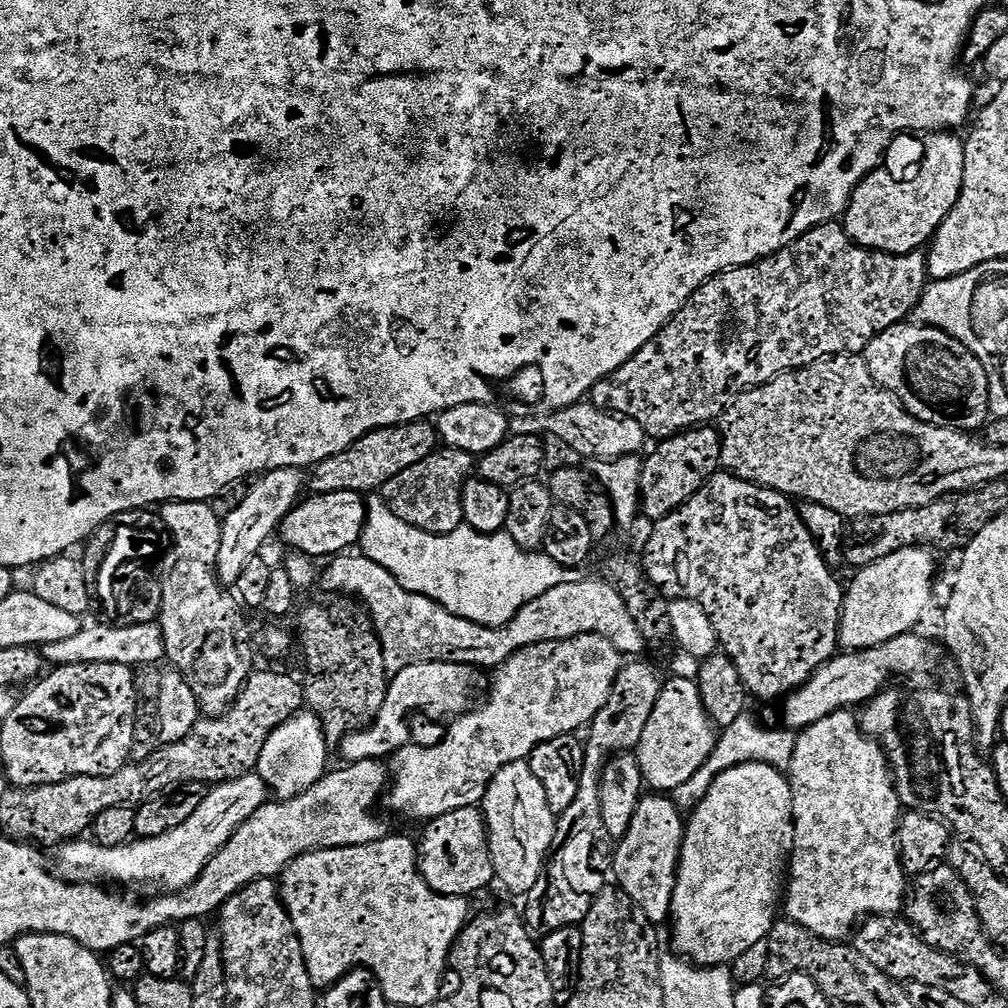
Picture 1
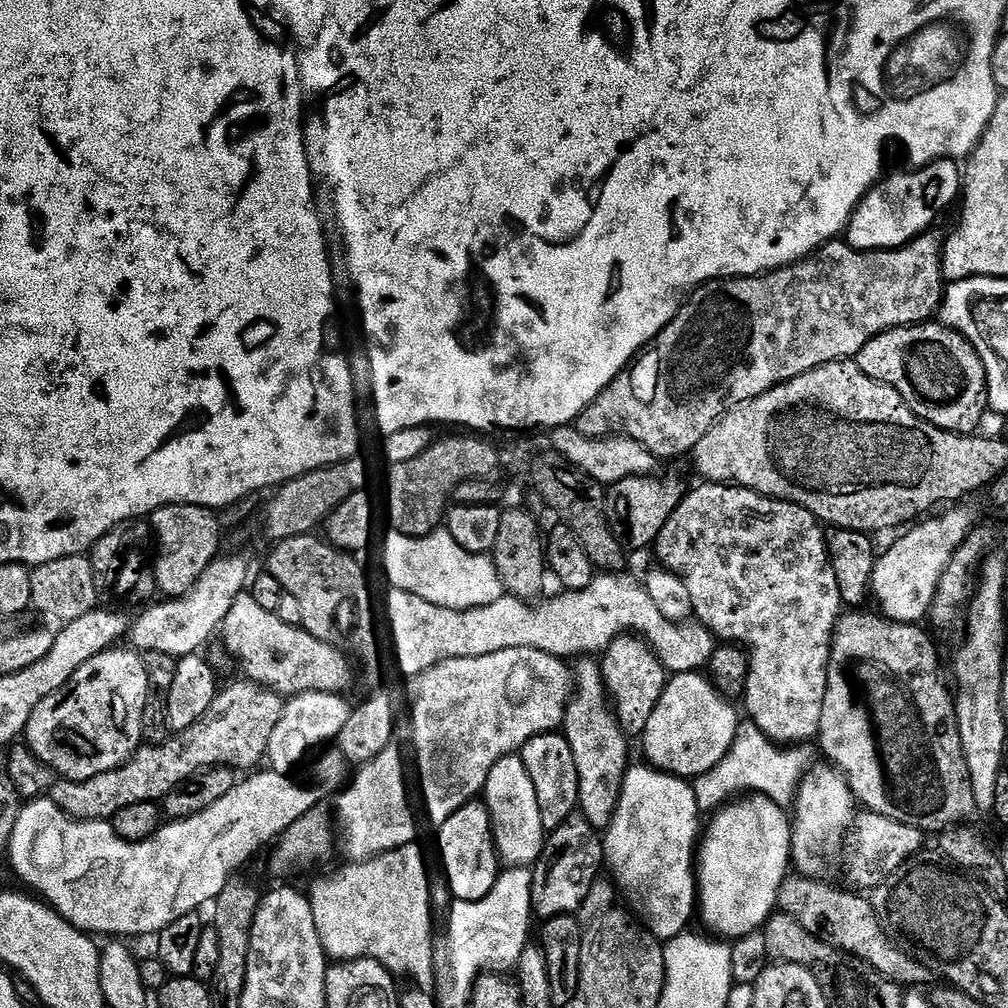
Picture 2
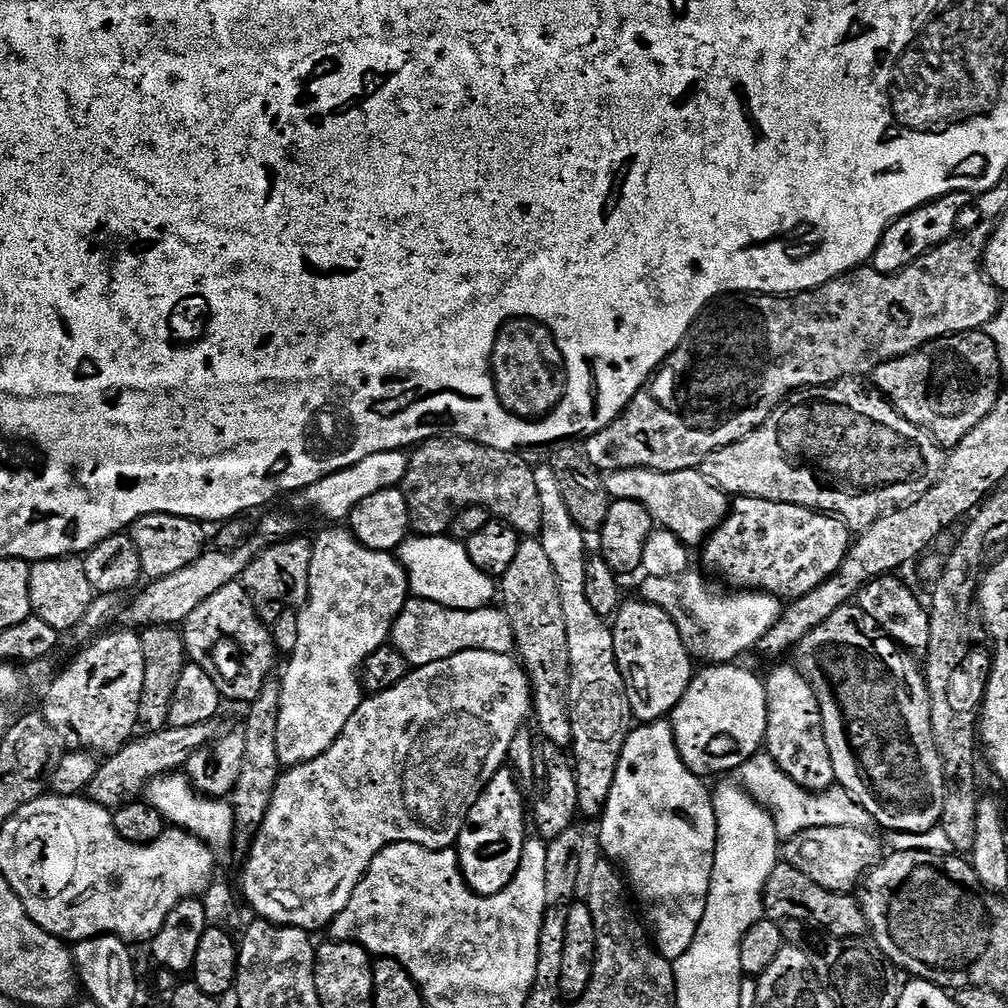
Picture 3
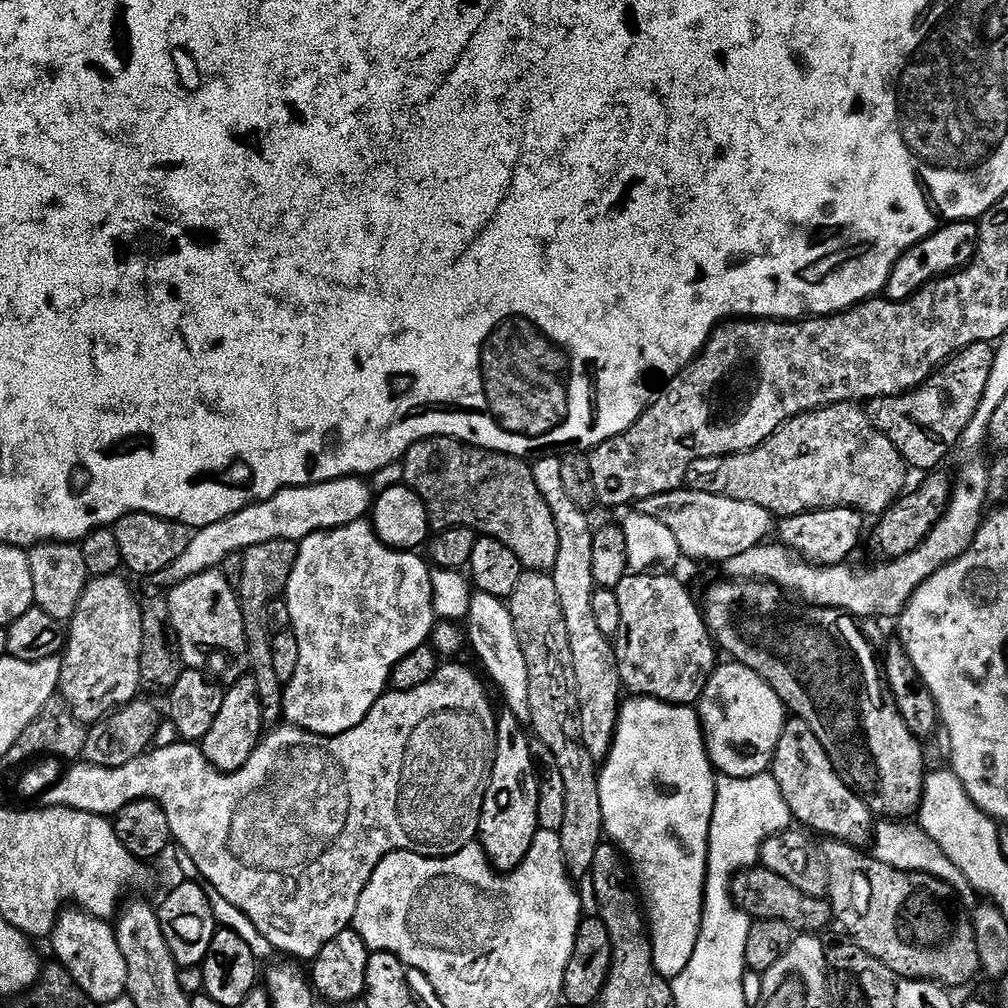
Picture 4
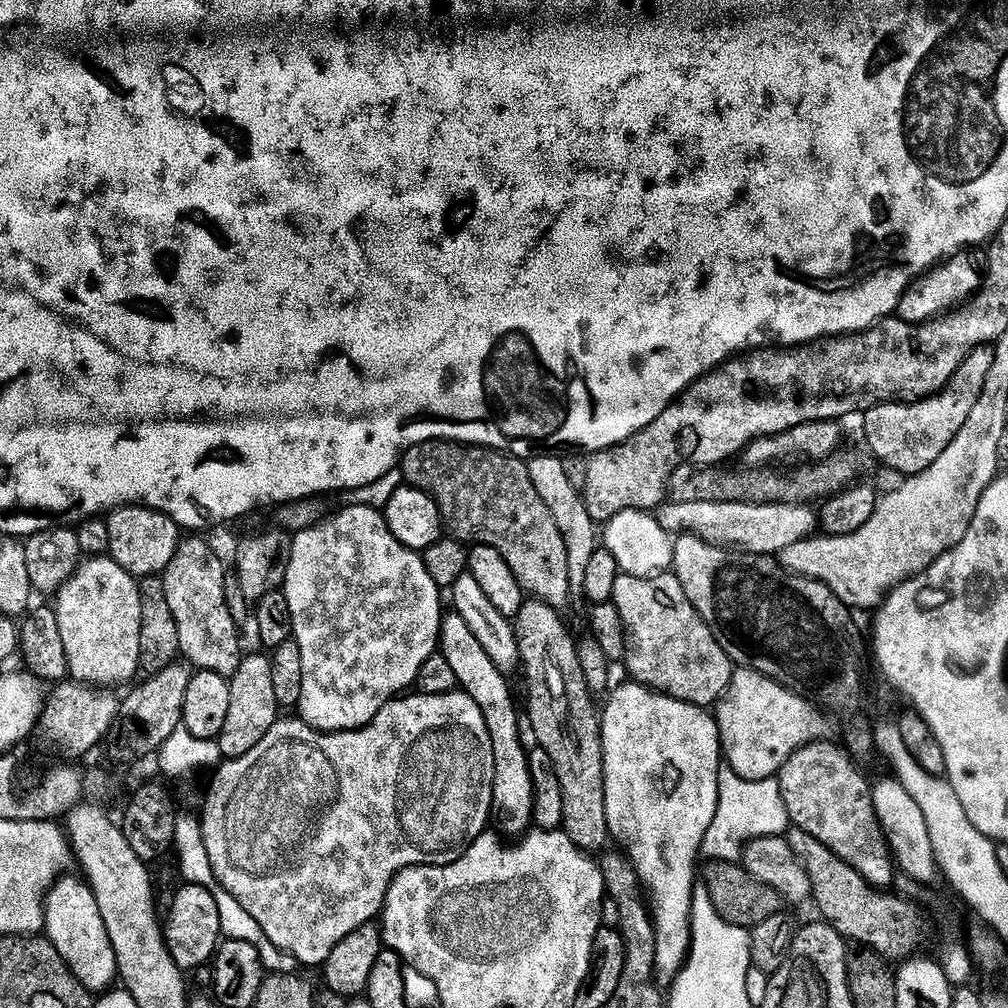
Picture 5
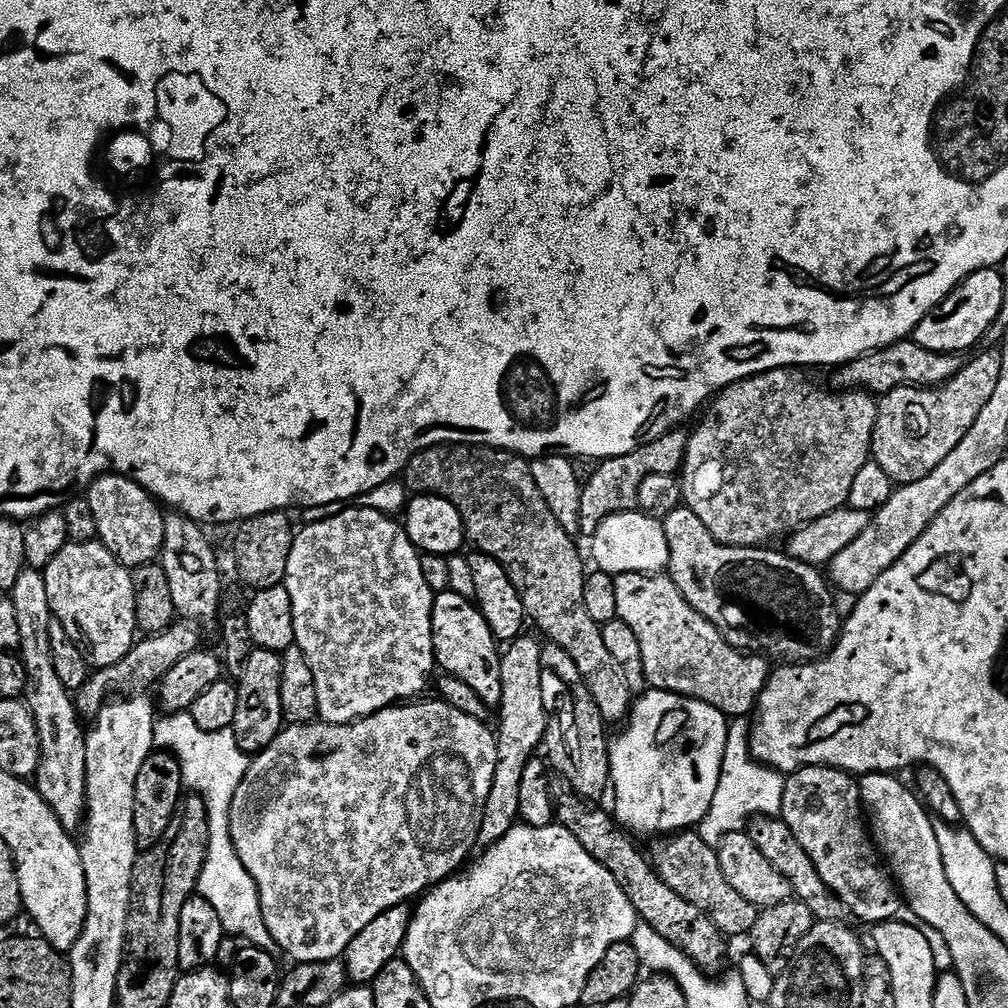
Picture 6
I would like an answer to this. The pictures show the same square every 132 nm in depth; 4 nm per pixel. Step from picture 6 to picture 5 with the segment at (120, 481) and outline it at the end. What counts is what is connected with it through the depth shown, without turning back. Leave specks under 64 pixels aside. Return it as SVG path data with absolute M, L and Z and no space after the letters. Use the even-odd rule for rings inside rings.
M125 506L107 513L110 530L110 558L134 578L165 572L182 539L181 529L164 512L143 506Z

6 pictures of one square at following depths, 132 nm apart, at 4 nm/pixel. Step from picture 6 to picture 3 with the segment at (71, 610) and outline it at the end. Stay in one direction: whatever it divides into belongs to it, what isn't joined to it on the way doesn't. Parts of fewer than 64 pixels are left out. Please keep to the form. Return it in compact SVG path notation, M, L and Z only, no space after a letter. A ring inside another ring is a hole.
M132 630L112 632L96 640L48 688L42 715L49 729L73 736L79 747L93 753L119 752L138 728L138 698L142 698L142 642Z

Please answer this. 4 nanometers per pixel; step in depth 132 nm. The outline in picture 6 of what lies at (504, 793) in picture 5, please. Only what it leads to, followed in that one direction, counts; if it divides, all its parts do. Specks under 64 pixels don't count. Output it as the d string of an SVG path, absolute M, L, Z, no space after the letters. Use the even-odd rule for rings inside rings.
M451 590L435 593L432 601L432 641L436 664L445 673L470 686L482 702L489 706L499 705L502 698L502 652L486 618L469 597Z

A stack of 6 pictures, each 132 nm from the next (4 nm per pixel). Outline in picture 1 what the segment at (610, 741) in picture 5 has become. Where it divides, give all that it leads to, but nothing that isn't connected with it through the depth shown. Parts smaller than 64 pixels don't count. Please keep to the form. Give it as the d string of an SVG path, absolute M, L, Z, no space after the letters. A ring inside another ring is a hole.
M648 795L636 807L628 832L615 845L616 861L610 864L610 868L616 871L615 883L620 891L630 897L645 921L655 925L663 920L665 923L672 911L672 891L676 885L676 869L686 824L682 813L667 795Z

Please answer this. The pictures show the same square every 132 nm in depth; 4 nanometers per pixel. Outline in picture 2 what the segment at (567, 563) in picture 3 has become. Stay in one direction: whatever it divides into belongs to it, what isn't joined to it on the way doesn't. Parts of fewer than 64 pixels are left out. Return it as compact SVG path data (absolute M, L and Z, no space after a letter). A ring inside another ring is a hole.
M584 658L574 668L574 691L564 712L562 735L570 742L570 750L574 750L574 766L578 766L578 786L580 787L579 811L589 826L595 830L607 830L612 825L614 814L618 810L618 802L622 794L624 779L630 767L628 761L628 736L625 725L614 711L613 701L608 694L608 685L604 682L604 674L599 663L592 658Z

